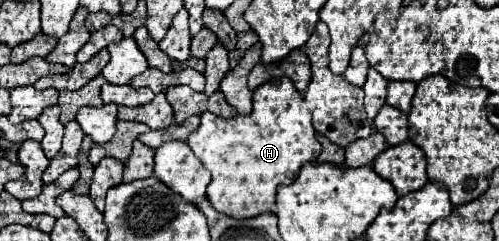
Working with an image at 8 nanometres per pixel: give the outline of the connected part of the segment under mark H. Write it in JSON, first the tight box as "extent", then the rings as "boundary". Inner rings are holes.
{"extent":[187,79,321,219],"boundary":[[[271,79],[255,89],[253,113],[235,115],[231,119],[213,113],[201,115],[201,125],[187,137],[187,145],[211,173],[207,199],[229,217],[247,219],[269,213],[275,205],[279,185],[291,183],[299,169],[321,153],[301,93],[289,79]]]}

